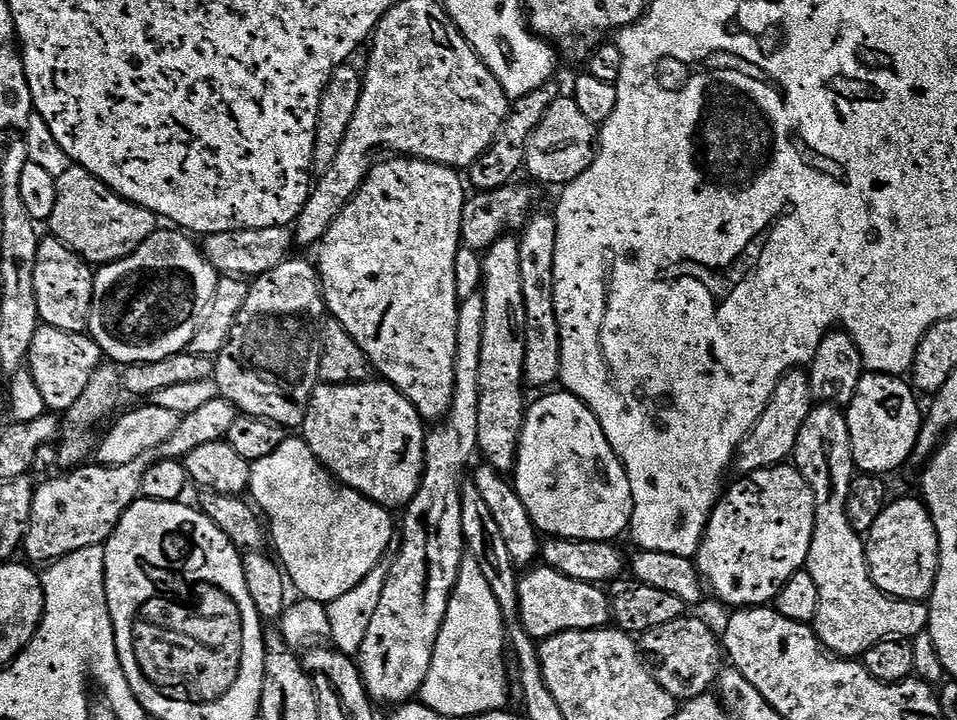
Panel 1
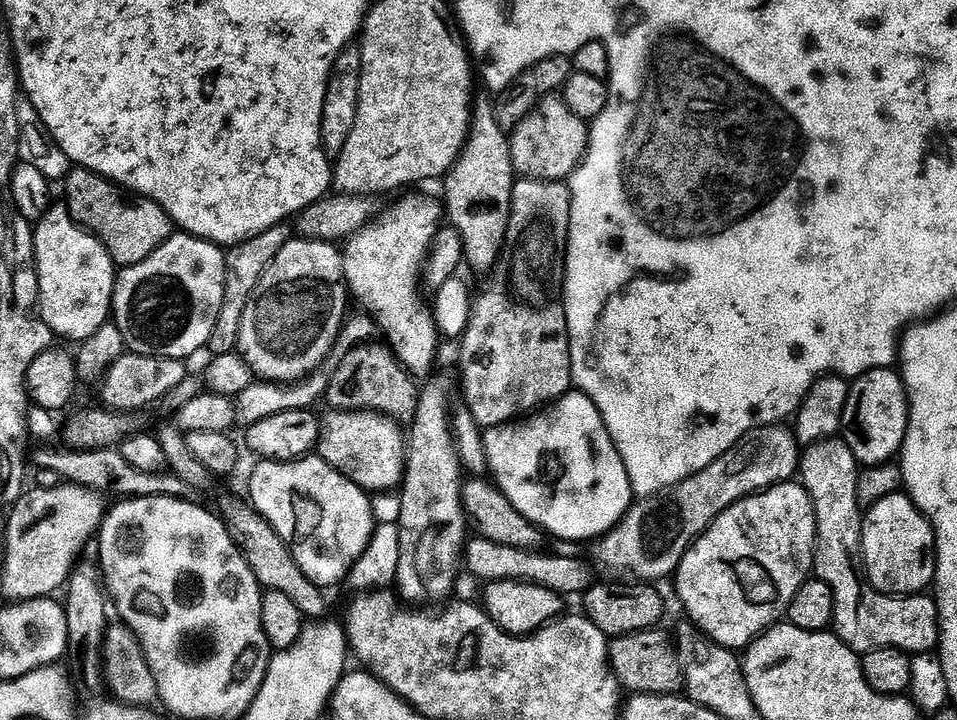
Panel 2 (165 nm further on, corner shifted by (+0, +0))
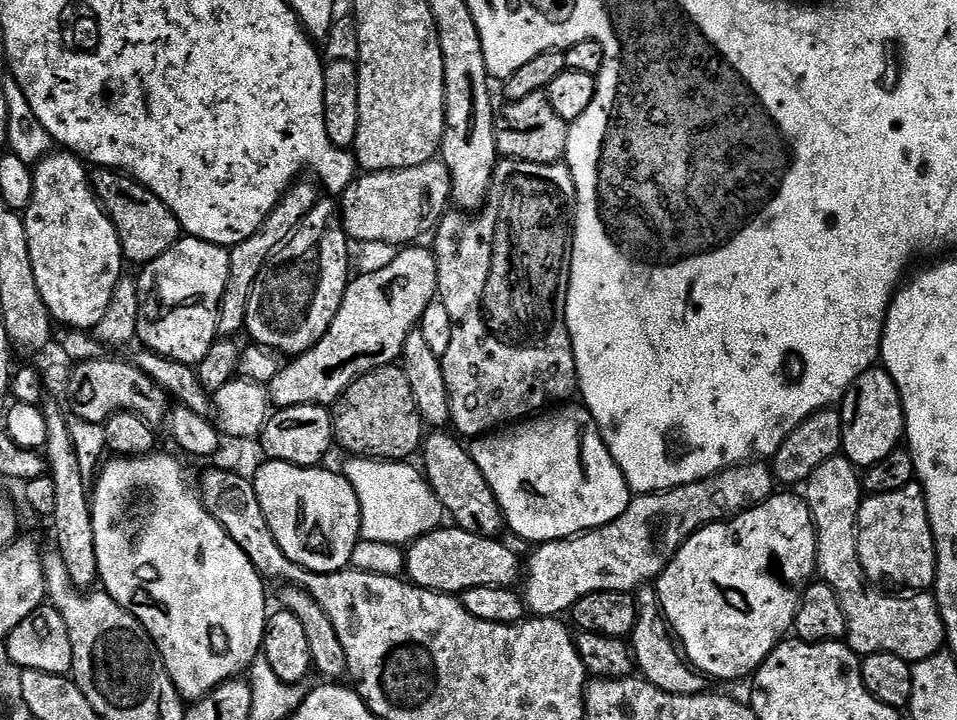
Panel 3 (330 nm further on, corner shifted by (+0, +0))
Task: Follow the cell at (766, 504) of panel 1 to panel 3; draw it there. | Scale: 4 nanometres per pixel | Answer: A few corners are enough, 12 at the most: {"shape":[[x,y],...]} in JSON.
{"shape":[[807,500],[698,529],[655,581],[705,677],[751,677],[816,572]]}

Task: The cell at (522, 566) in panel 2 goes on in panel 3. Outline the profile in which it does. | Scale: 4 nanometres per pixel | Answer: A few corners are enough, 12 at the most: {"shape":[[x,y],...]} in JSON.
{"shape":[[444,526],[409,545],[417,588],[513,589],[522,560],[495,537]]}

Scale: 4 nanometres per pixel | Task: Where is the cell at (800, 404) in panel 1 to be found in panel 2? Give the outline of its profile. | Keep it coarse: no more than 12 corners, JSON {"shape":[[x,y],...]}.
{"shape":[[791,427],[751,428],[599,541],[608,568],[660,582],[732,504],[787,484]]}

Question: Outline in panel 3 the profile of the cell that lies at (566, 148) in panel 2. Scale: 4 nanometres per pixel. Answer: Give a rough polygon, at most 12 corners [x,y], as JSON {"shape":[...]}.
{"shape":[[544,92],[503,105],[496,150],[509,160],[559,164],[569,121]]}

